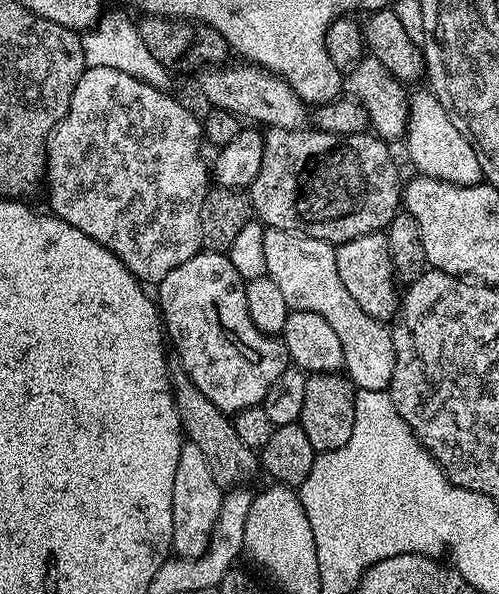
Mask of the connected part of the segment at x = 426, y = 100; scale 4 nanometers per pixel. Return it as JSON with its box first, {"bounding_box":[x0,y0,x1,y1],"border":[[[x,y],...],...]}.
{"bounding_box":[403,90,483,186],"border":[[[428,90],[412,93],[409,96],[409,124],[405,128],[403,145],[409,151],[409,160],[423,176],[430,176],[443,182],[459,186],[475,186],[482,183],[483,177],[479,158],[471,142],[457,129],[455,122],[443,110],[439,98]]]}

